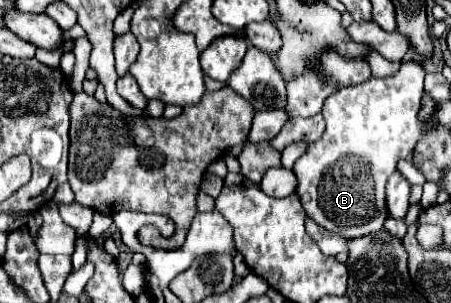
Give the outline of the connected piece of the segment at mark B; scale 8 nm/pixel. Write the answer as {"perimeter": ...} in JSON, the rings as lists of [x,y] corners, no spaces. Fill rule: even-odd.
{"perimeter":[[[404,60],[400,64],[400,70],[388,78],[370,78],[368,82],[348,86],[326,98],[326,130],[316,142],[308,144],[304,158],[298,158],[298,162],[294,164],[294,174],[298,176],[296,194],[300,196],[304,210],[308,210],[308,218],[348,240],[378,232],[382,228],[384,220],[388,218],[386,182],[396,170],[398,160],[406,158],[420,138],[418,110],[424,90],[424,74],[426,72],[420,62]]]}

